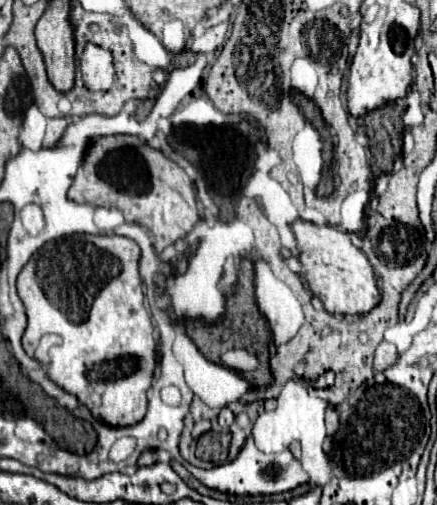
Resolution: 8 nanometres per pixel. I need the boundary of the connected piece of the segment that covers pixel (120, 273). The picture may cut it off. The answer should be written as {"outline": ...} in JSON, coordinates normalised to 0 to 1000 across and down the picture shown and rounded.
{"outline":[[[172,463],[108,479],[39,547],[39,582],[62,618],[53,693],[71,705],[94,665],[135,661],[144,681],[158,681],[158,705],[117,721],[112,749],[158,780],[172,780],[185,800],[204,804],[222,832],[254,844],[304,844],[327,832],[336,816],[336,772],[359,725],[359,673],[323,582],[318,507],[318,487],[286,467]]]}

